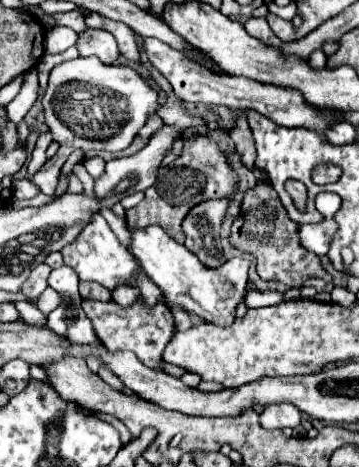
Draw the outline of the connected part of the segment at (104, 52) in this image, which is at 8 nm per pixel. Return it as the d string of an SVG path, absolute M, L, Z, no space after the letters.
M87 27L83 33L79 33L79 39L77 39L75 47L79 49L81 57L95 55L107 65L115 63L117 57L119 57L119 47L117 47L115 37L107 31L103 31L103 29Z

